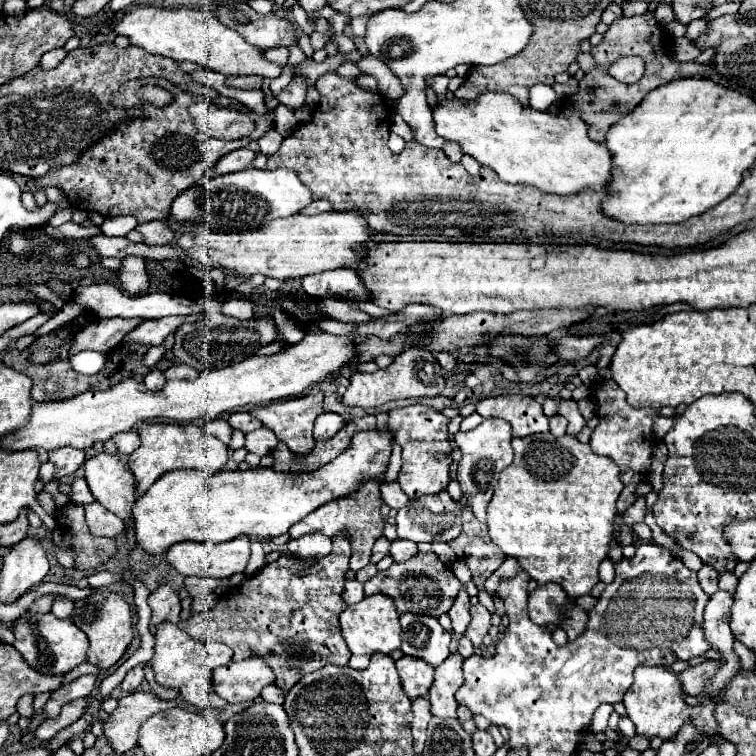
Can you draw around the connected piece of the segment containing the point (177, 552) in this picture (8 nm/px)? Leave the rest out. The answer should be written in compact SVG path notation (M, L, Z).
M236 537L228 543L178 543L166 551L168 563L182 575L232 577L242 573L250 559L250 539Z

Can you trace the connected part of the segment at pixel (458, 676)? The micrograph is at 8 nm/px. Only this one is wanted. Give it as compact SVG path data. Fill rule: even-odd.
M452 653L440 667L436 667L436 677L428 695L434 717L440 717L440 719L456 717L458 703L454 699L454 693L464 683L462 661L464 659L460 653Z

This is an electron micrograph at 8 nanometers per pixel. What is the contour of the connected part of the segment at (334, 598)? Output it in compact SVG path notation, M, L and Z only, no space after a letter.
M328 553L320 561L304 563L296 561L296 557L282 555L278 561L268 563L252 577L244 579L242 585L228 589L216 603L214 609L194 615L188 621L180 621L178 627L184 629L188 635L200 641L218 641L228 645L234 651L234 661L242 661L246 657L258 655L264 657L266 663L276 673L276 685L288 691L294 683L298 683L304 675L332 663L332 665L346 665L350 659L348 647L344 645L344 637L340 635L338 615L346 609L342 599L342 587L348 573L348 559L350 553Z

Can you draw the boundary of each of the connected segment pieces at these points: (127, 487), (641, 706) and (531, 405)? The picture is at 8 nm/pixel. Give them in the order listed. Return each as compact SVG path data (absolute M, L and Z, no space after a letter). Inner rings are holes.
M98 453L84 461L86 483L98 503L116 513L122 521L132 517L134 479L130 469L116 453Z
M640 665L634 671L634 683L628 689L628 693L624 695L624 705L626 705L626 713L628 717L634 721L636 725L636 733L644 735L644 737L662 737L662 739L670 739L678 733L678 729L682 727L682 723L690 717L692 713L692 705L688 705L684 701L684 689L682 683L678 679L678 675L662 665Z
M498 395L484 397L476 403L476 411L482 417L500 417L512 425L514 437L526 437L548 431L548 417L542 411L542 403L526 395Z

